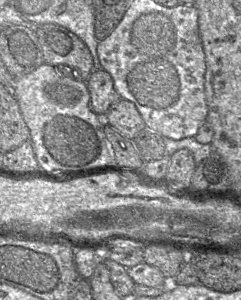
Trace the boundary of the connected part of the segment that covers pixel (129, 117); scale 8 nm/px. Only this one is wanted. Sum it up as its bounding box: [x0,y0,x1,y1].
[106,98,146,140]

